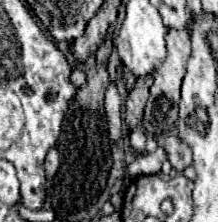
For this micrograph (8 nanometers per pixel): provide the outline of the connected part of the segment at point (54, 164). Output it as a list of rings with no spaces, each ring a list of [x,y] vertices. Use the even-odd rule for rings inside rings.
[[[50,149],[48,155],[46,155],[46,163],[44,163],[44,169],[46,169],[46,177],[52,179],[56,175],[60,167],[60,157],[58,157],[58,151],[56,149]]]

